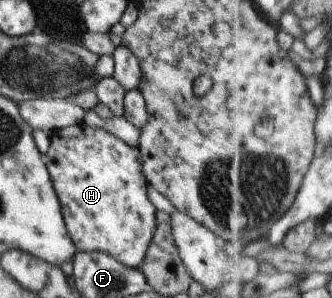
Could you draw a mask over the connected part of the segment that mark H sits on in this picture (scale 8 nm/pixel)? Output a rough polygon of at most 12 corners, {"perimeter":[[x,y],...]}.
{"perimeter":[[84,123],[45,167],[77,252],[137,268],[151,241],[137,146]]}

